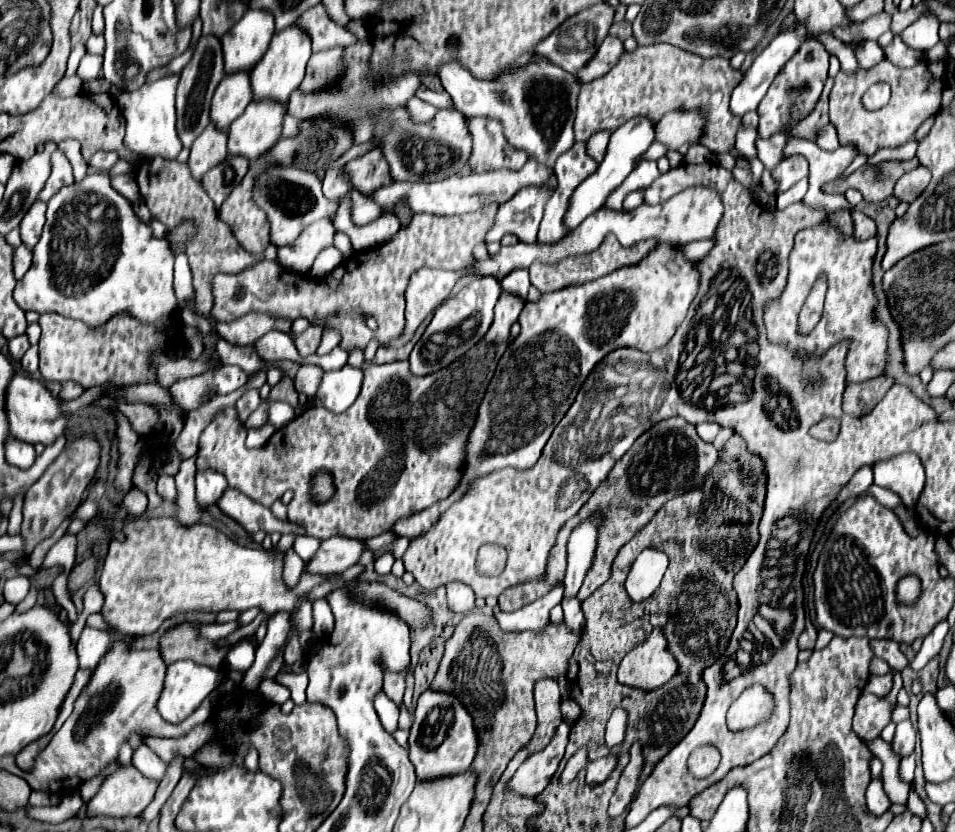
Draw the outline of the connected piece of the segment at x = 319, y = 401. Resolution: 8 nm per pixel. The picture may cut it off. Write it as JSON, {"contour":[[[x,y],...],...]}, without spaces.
{"contour":[[[344,366],[334,372],[324,372],[318,392],[312,398],[312,406],[328,408],[334,414],[348,410],[358,398],[362,386],[362,370]]]}

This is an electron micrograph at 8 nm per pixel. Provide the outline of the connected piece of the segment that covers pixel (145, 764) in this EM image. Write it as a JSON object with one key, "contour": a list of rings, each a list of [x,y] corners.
{"contour":[[[140,744],[134,750],[132,766],[138,768],[138,772],[142,772],[146,778],[154,778],[154,780],[162,780],[166,772],[166,764],[146,744]]]}

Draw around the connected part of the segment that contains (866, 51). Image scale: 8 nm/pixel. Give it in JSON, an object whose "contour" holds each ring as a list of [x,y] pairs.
{"contour":[[[864,42],[860,48],[856,48],[854,50],[856,52],[856,60],[858,60],[858,64],[860,64],[860,68],[864,70],[864,68],[872,68],[872,66],[876,66],[878,62],[882,62],[884,60],[884,52],[882,52],[882,48],[876,44],[876,42]]]}

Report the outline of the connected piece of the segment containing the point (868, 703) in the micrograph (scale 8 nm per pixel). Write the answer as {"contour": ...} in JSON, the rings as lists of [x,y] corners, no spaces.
{"contour":[[[893,670],[893,686],[886,698],[878,698],[868,692],[864,692],[858,698],[854,724],[852,724],[852,730],[858,734],[858,738],[862,738],[864,742],[870,742],[880,736],[882,728],[890,722],[890,710],[896,704],[896,694],[901,688],[901,673]]]}

